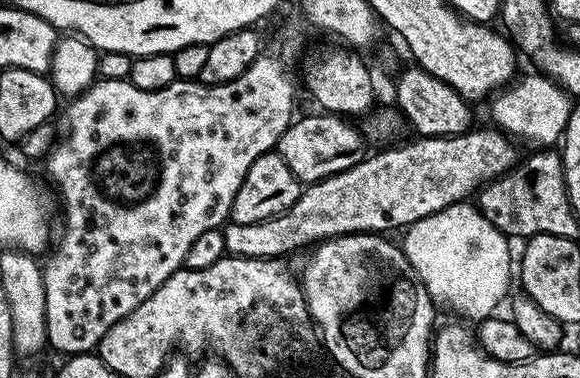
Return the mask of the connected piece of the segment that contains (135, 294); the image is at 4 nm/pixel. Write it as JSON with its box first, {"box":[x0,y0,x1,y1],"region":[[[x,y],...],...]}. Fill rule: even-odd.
{"box":[41,26,304,356],"region":[[[285,26],[278,32],[277,39],[270,46],[268,43],[267,49],[258,54],[257,59],[239,77],[227,84],[206,86],[200,80],[178,80],[167,88],[144,90],[135,88],[128,80],[97,80],[88,90],[84,90],[70,101],[73,103],[66,108],[65,115],[64,110],[60,115],[65,127],[60,122],[60,137],[43,158],[45,170],[49,173],[50,180],[57,185],[57,190],[61,193],[61,206],[65,209],[65,227],[61,230],[61,239],[58,240],[57,247],[53,246],[48,251],[49,259],[44,259],[41,268],[43,293],[47,295],[47,332],[52,349],[62,350],[62,355],[65,356],[96,351],[111,327],[119,324],[123,316],[135,312],[135,308],[139,308],[139,304],[143,304],[143,300],[147,300],[147,296],[151,296],[155,288],[159,288],[176,270],[184,267],[187,248],[191,248],[197,237],[208,230],[218,229],[229,218],[235,192],[239,190],[247,168],[251,168],[251,164],[255,164],[259,156],[270,153],[290,122],[294,121],[293,89],[299,86],[299,82],[298,79],[297,82],[293,79],[293,65],[296,64],[304,46],[300,32],[293,26]]]}

